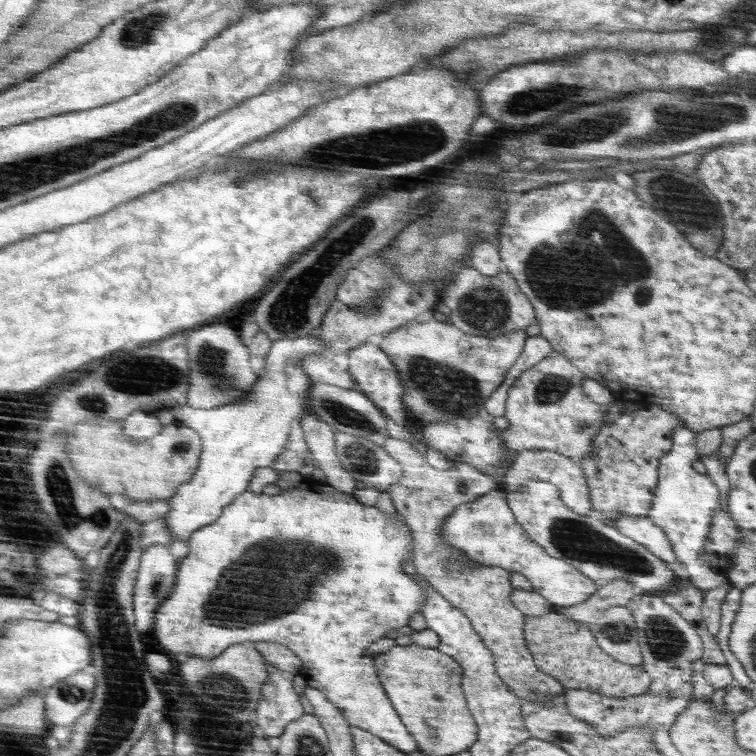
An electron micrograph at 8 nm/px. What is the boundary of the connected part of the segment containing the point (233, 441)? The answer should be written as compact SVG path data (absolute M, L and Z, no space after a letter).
M319 329L304 338L280 338L272 342L271 349L260 363L263 378L257 381L253 392L240 403L213 410L191 408L187 405L169 410L176 422L188 426L187 428L192 428L200 434L203 444L200 466L194 471L193 478L178 486L178 490L174 491L174 495L168 499L170 511L164 515L163 520L165 528L170 530L170 534L174 538L174 542L188 541L202 527L219 519L225 508L248 490L248 483L254 476L254 471L270 467L276 458L286 451L285 445L290 436L293 420L296 419L300 422L302 416L311 413L309 405L305 402L311 382L307 374L301 370L300 361L312 353L326 352L328 350L320 338Z

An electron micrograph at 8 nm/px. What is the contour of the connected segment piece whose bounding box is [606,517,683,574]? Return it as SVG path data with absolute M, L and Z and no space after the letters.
M623 517L614 522L606 522L616 527L620 533L638 541L638 544L642 544L644 548L648 548L648 552L652 552L666 564L670 564L674 573L678 574L683 570L682 563L676 559L676 555L672 551L672 543L666 539L664 531L654 525L648 517L637 517L636 519Z

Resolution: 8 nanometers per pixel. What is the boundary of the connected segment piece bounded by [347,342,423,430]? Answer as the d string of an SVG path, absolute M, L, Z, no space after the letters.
M366 342L356 347L347 354L349 358L349 373L355 383L356 389L361 391L374 407L388 419L392 419L398 426L419 426L423 427L418 419L409 408L405 405L405 384L399 376L397 366L382 348L372 343Z

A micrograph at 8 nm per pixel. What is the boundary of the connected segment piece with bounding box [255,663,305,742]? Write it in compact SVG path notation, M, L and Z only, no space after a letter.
M266 663L268 679L262 687L260 702L257 704L258 726L265 737L272 739L283 734L286 725L304 715L304 708L292 684L293 674Z

